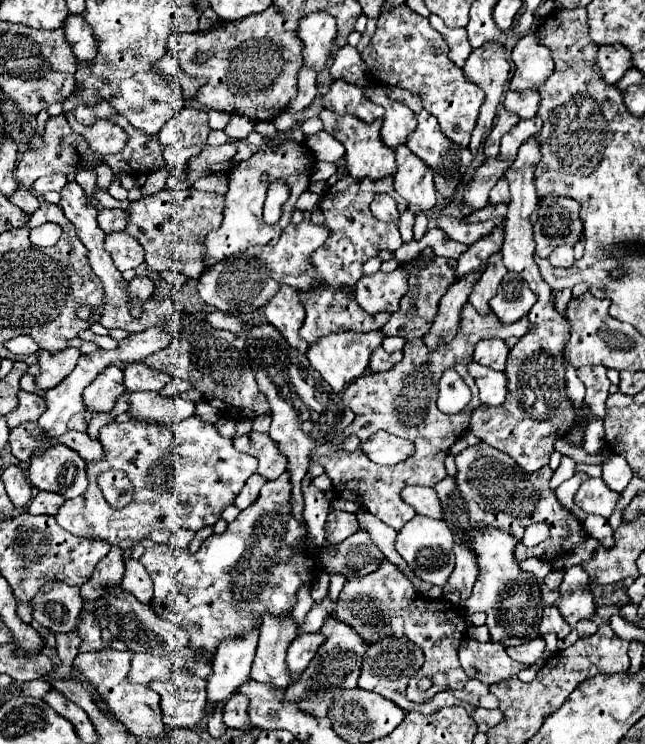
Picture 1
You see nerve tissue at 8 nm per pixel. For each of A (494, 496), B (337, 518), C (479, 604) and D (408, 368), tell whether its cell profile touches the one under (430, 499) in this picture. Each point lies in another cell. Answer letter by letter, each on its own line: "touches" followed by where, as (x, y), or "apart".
A: apart
B: apart
C: touches (439, 500)
D: touches (405, 501)

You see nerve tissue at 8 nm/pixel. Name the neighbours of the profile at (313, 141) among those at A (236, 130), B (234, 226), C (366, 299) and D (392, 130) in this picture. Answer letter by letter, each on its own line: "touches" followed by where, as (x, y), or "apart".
A: apart
B: touches (310, 149)
C: apart
D: apart

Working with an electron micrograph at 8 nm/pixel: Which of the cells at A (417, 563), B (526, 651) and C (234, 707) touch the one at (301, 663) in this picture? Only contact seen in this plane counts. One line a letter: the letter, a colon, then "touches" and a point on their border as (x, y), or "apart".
A: apart
B: apart
C: apart

